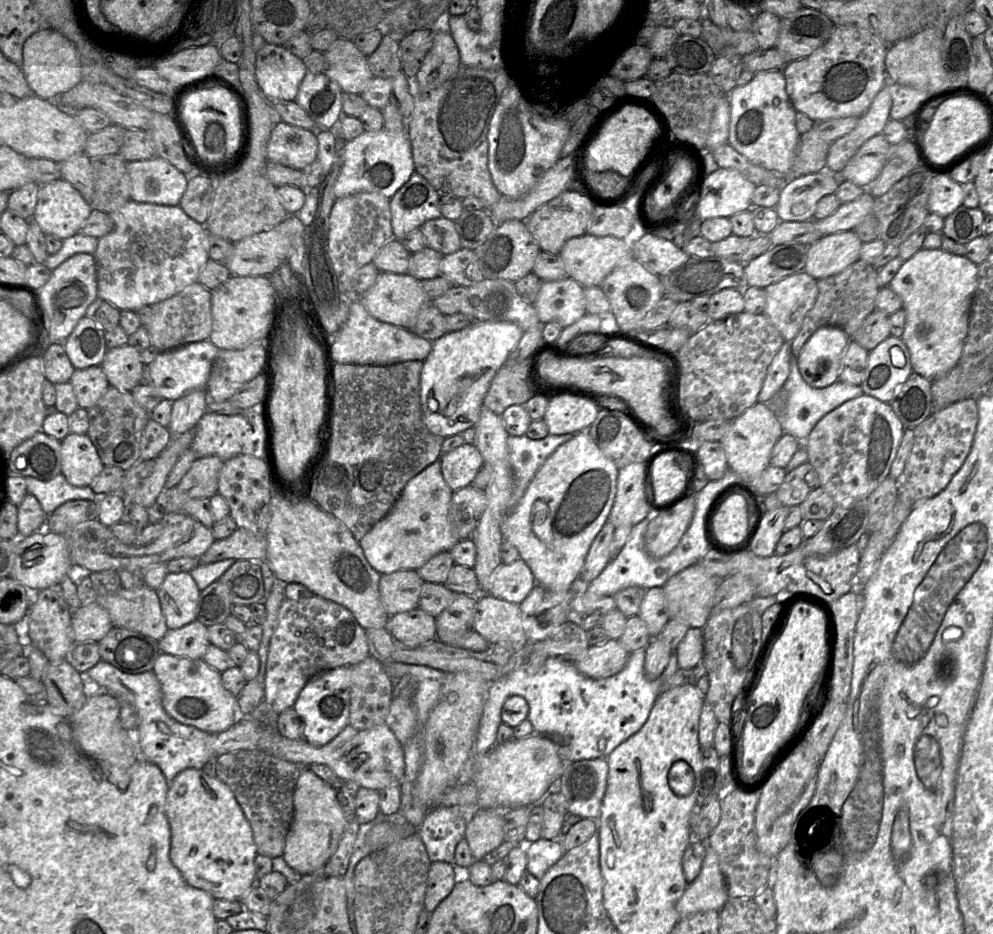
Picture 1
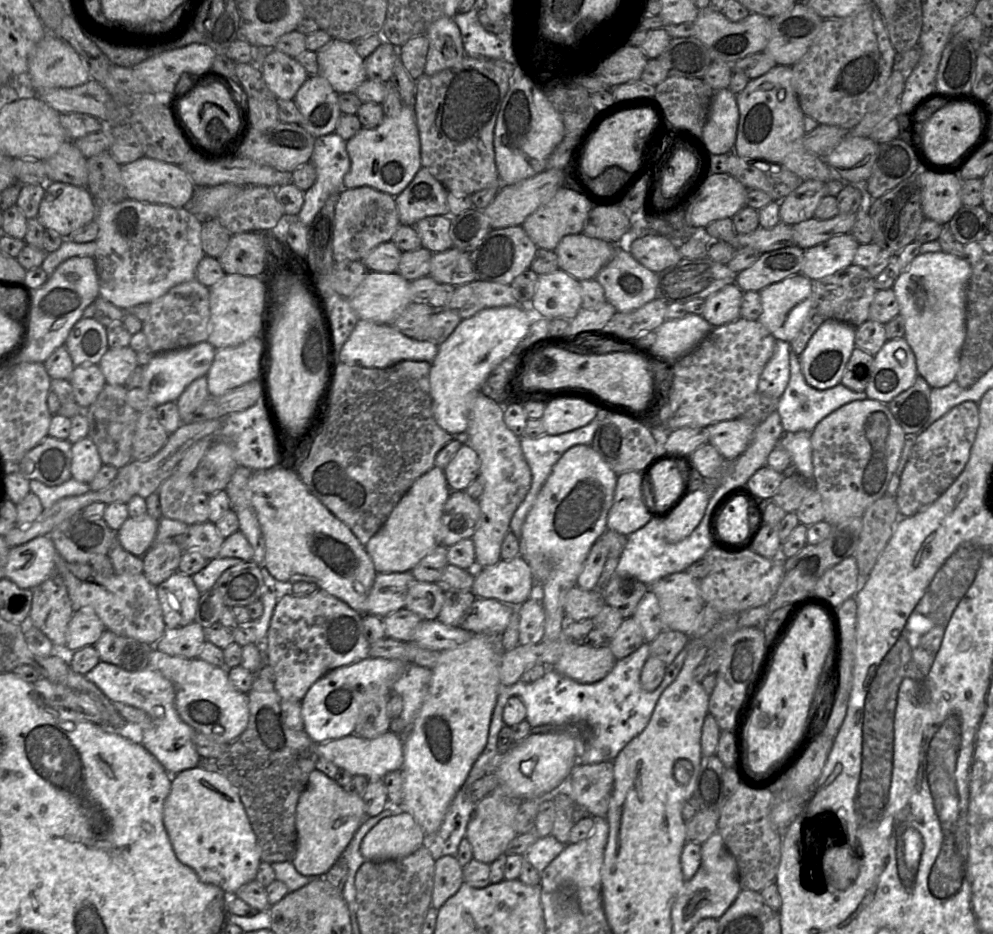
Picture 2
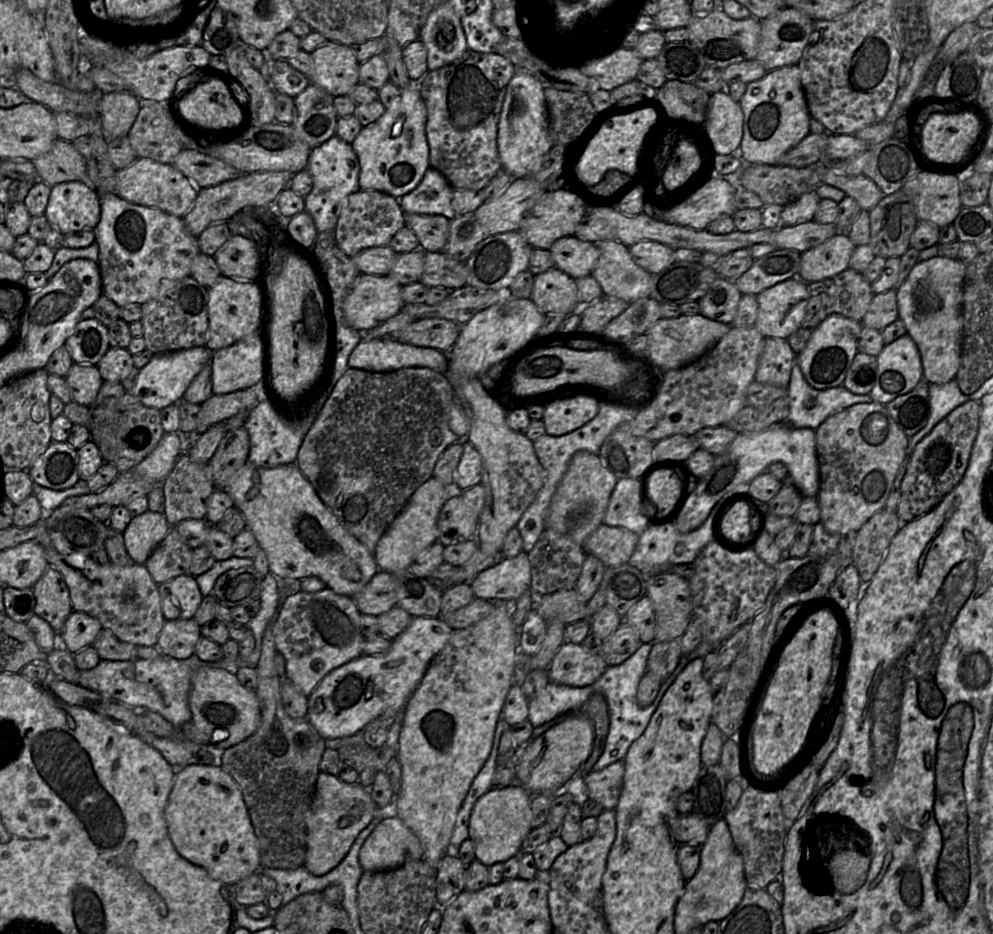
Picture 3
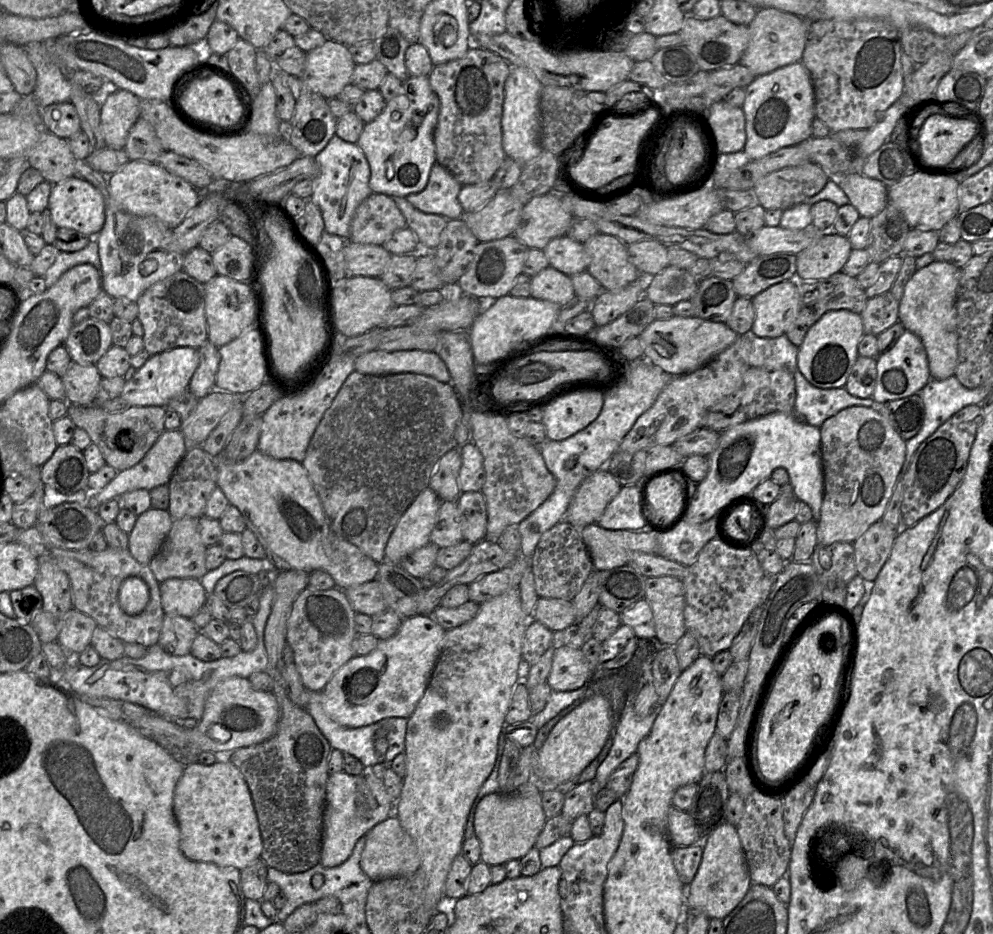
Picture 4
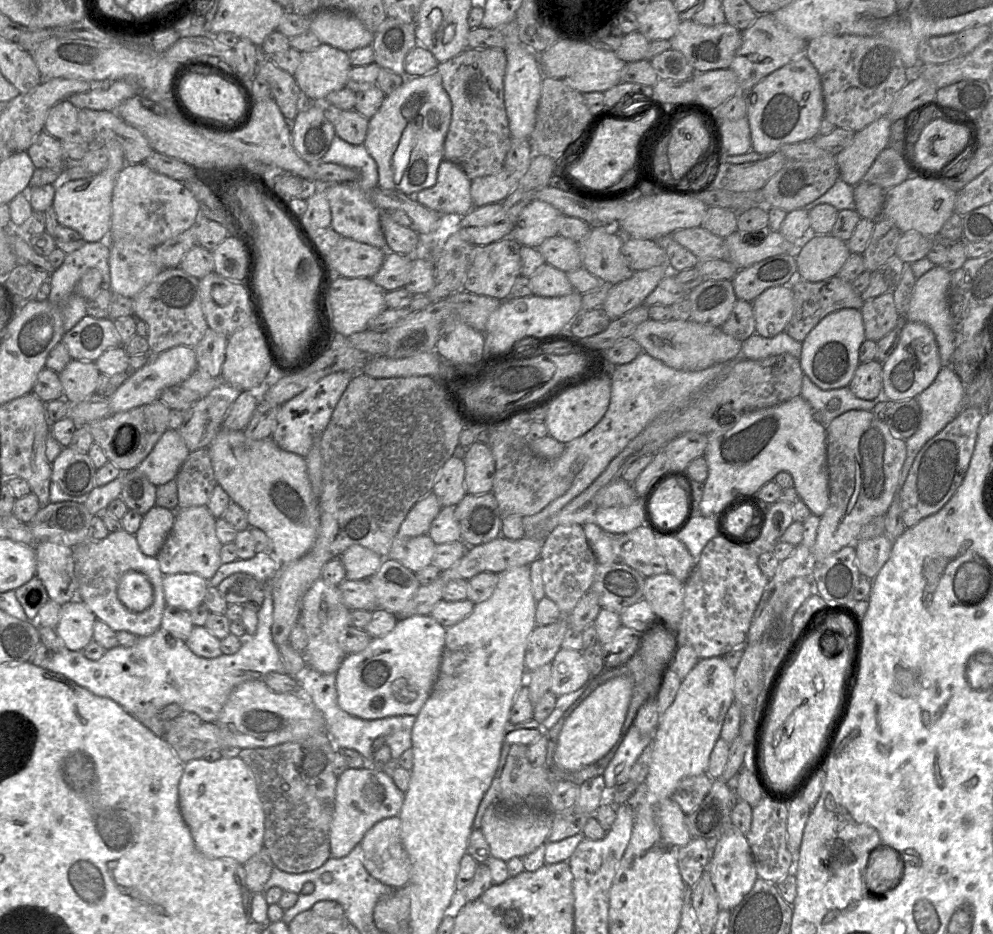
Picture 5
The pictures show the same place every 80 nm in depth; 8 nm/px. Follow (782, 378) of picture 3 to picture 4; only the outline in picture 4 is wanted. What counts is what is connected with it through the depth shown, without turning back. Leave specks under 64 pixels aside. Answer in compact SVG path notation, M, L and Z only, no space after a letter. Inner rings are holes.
M784 334L777 338L762 338L752 335L750 367L764 369L787 369L791 373L798 369L798 350Z

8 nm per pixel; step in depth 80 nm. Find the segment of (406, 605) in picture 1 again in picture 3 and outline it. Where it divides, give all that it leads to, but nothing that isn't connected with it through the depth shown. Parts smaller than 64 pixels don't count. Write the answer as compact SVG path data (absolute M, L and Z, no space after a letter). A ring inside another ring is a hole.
M378 571L353 600L361 614L379 617L397 605L396 587L394 574Z

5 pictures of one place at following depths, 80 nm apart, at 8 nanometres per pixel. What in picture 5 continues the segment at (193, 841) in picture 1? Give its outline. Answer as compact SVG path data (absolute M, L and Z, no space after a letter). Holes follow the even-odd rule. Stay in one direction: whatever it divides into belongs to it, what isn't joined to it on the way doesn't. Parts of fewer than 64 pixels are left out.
M239 756L222 757L214 762L200 758L184 764L178 785L178 804L196 848L204 855L212 858L231 858L244 865L264 847L265 814L255 779Z

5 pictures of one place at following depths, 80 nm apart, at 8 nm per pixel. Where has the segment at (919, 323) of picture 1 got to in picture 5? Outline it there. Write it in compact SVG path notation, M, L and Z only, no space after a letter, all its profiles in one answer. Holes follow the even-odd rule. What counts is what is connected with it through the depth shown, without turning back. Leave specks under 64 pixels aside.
M935 265L934 268L917 278L905 315L907 321L923 323L931 329L937 342L942 367L951 366L954 352L952 313L948 303L950 280L951 272L939 265Z

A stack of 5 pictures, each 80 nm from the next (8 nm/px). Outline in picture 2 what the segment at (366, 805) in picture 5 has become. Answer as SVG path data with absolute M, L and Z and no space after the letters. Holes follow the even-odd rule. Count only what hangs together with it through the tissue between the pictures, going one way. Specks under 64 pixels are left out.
M313 770L296 808L298 845L292 864L304 876L326 874L343 855L360 826L370 818L362 796L343 790L335 779Z

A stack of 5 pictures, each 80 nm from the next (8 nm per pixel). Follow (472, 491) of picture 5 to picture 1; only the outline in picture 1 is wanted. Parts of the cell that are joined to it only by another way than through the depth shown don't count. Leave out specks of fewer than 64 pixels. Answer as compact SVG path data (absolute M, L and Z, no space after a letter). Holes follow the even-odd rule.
M468 443L442 455L439 461L443 478L453 492L470 485L484 465L475 444Z

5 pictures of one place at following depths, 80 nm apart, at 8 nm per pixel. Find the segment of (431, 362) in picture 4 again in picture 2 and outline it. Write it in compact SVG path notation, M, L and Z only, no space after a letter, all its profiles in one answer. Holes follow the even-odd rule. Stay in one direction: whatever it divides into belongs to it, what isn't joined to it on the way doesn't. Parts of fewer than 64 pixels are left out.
M359 319L354 330L342 346L337 362L366 368L387 368L404 360L432 363L438 346L427 340L417 340L401 333L391 324L379 324Z

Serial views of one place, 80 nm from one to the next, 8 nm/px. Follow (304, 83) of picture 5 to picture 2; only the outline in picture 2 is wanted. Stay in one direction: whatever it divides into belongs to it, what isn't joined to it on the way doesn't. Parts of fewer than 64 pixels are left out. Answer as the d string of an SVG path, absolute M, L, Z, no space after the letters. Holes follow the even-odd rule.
M333 39L317 52L319 74L323 76L339 94L354 93L366 79L364 59L356 52L352 42Z

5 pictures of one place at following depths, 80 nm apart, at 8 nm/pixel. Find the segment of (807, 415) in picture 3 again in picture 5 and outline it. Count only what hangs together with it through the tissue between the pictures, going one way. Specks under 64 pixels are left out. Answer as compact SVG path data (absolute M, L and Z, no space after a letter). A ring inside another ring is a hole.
M808 376L802 378L800 395L810 404L816 419L824 427L832 420L850 410L872 411L876 401L857 398L849 387L823 390Z

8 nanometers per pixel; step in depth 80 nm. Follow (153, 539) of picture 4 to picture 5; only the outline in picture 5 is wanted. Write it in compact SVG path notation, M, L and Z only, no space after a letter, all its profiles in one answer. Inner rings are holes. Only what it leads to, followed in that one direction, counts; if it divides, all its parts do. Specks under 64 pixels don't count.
M154 506L143 515L135 537L141 551L156 557L167 539L175 521L175 511Z

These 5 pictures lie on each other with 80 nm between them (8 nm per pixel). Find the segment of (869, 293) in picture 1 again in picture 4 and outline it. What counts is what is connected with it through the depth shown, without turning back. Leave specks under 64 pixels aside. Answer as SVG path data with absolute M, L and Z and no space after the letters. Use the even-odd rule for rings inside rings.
M837 272L830 277L818 281L797 281L799 293L799 313L786 332L788 339L800 347L808 330L828 311L845 309L861 314L868 301L866 292L858 284L856 278L844 272Z

